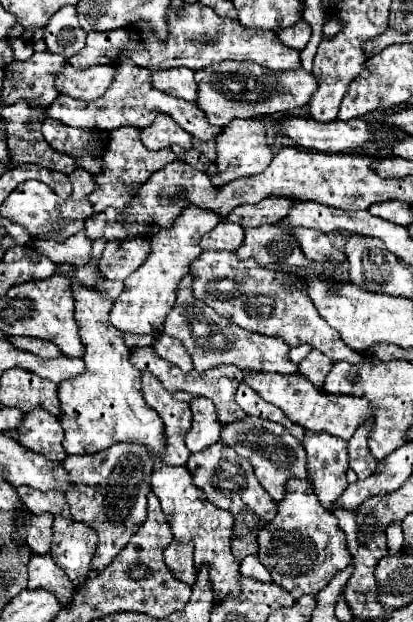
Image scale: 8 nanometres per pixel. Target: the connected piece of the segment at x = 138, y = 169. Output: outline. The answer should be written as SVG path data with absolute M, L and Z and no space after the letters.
M125 126L125 128L113 130L111 140L109 140L109 148L105 148L101 172L93 174L93 180L97 186L89 194L89 202L93 204L93 210L103 212L105 208L125 208L125 204L131 200L133 192L137 192L137 188L141 188L141 184L145 184L145 180L153 172L171 164L175 158L177 156L171 152L171 148L163 148L159 152L147 150L139 138L139 128Z

